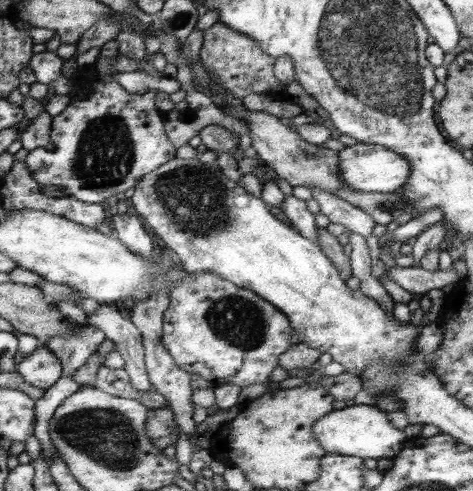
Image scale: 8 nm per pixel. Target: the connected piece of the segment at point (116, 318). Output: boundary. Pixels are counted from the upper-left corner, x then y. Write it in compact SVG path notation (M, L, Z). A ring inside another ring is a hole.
M101 303L97 310L87 314L86 324L96 326L108 340L112 340L115 350L125 360L123 369L129 374L129 381L136 390L144 392L152 389L145 367L143 337L119 305Z

